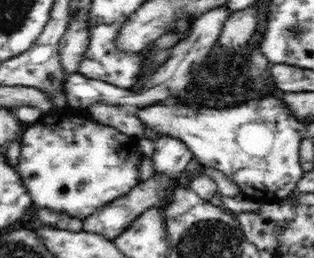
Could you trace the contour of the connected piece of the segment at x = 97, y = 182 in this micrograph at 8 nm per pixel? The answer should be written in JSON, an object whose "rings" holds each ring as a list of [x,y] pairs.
{"rings":[[[67,106],[56,108],[35,124],[27,126],[23,132],[16,170],[31,197],[31,207],[27,210],[43,207],[83,220],[93,214],[96,208],[122,197],[140,183],[142,157],[138,138],[125,135],[95,120],[87,120],[87,110],[75,110]]]}

